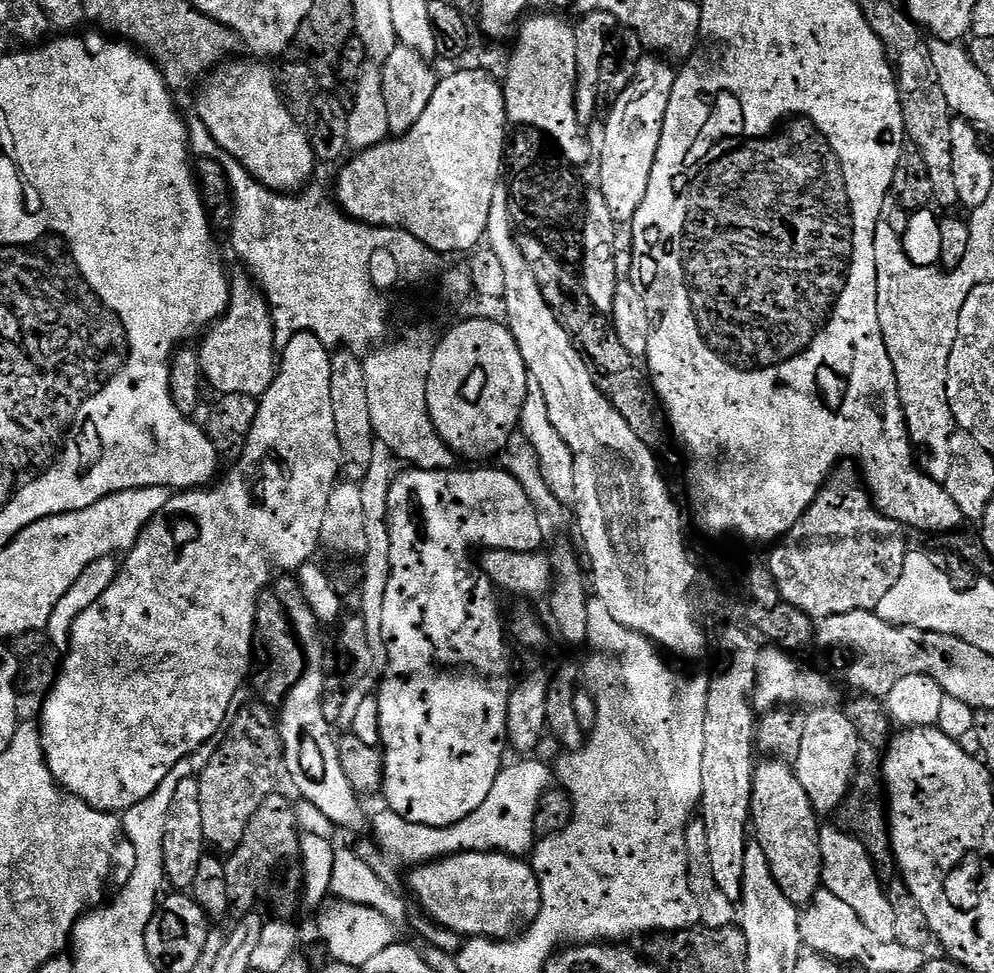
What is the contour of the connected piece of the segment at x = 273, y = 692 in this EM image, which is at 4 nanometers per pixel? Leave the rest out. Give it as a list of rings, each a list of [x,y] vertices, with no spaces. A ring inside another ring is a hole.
[[[265,594],[256,603],[252,655],[254,657],[254,675],[251,677],[250,684],[256,687],[257,694],[261,696],[259,699],[265,705],[283,704],[286,694],[296,685],[298,678],[303,676],[306,661],[296,635],[292,631],[292,622],[288,619],[284,604],[275,594]]]

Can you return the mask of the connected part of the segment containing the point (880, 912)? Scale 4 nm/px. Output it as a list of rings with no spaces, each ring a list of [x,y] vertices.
[[[838,828],[821,829],[820,853],[822,854],[823,874],[821,883],[825,889],[850,906],[858,918],[862,918],[862,926],[874,934],[883,944],[893,943],[896,939],[894,910],[889,893],[880,892],[880,881],[873,870],[873,864],[866,854],[865,847],[852,836],[846,835]]]

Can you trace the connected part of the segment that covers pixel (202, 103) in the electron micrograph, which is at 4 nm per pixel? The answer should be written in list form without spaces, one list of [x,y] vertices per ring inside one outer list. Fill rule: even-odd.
[[[232,58],[221,64],[199,85],[195,93],[199,123],[213,136],[221,151],[232,155],[260,184],[277,193],[295,193],[300,190],[295,188],[302,187],[312,176],[312,141],[309,140],[302,124],[296,121],[299,119],[293,112],[286,110],[276,89],[273,69],[267,63],[257,62],[252,58],[236,59]]]

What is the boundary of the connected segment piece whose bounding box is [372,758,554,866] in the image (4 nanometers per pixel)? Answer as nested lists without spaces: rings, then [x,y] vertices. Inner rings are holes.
[[[536,758],[521,759],[521,764],[509,763],[499,774],[490,790],[486,794],[486,802],[474,810],[462,822],[452,824],[448,828],[427,828],[417,824],[408,824],[398,814],[391,810],[383,810],[376,816],[376,821],[372,824],[372,832],[376,835],[376,840],[380,843],[380,848],[392,860],[397,860],[400,864],[407,866],[424,866],[429,862],[435,862],[447,857],[454,857],[461,853],[503,853],[505,856],[513,858],[524,858],[533,851],[537,843],[536,831],[534,830],[534,814],[538,810],[538,802],[544,792],[549,791],[554,784],[554,772],[551,767],[539,764]]]

